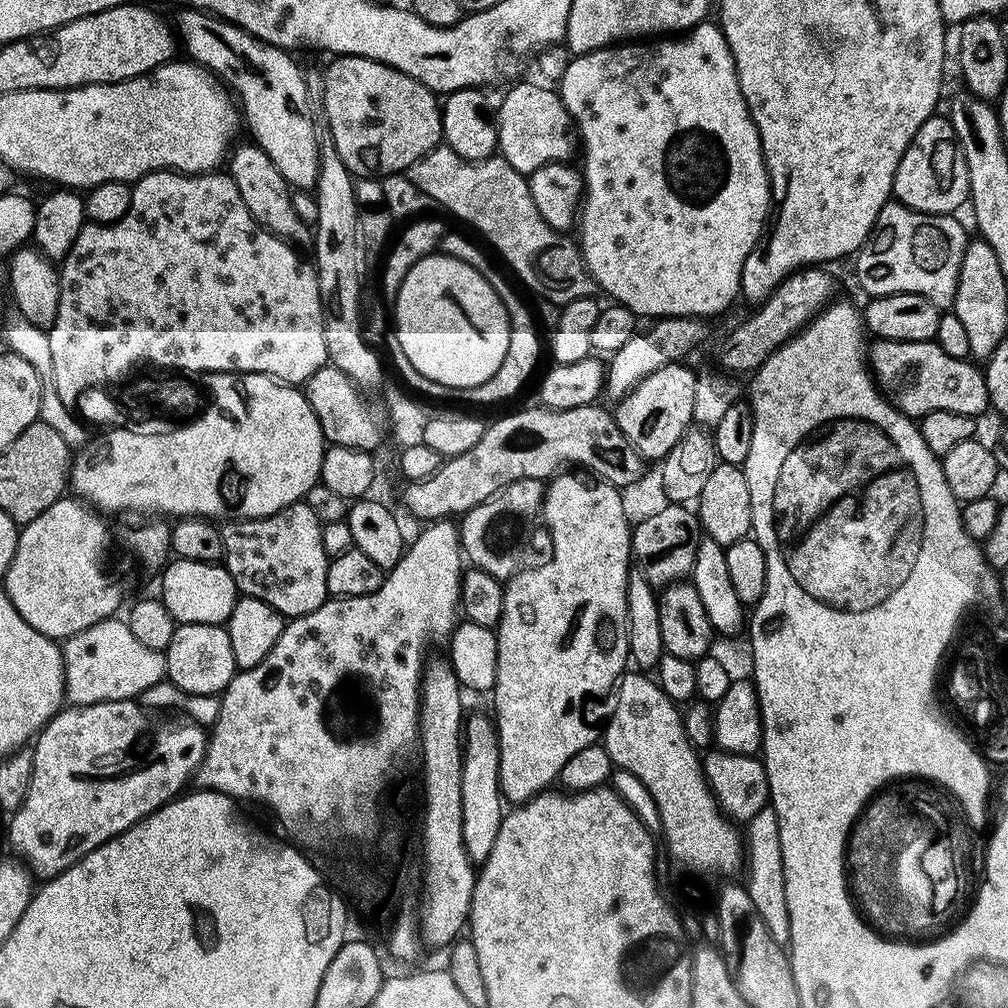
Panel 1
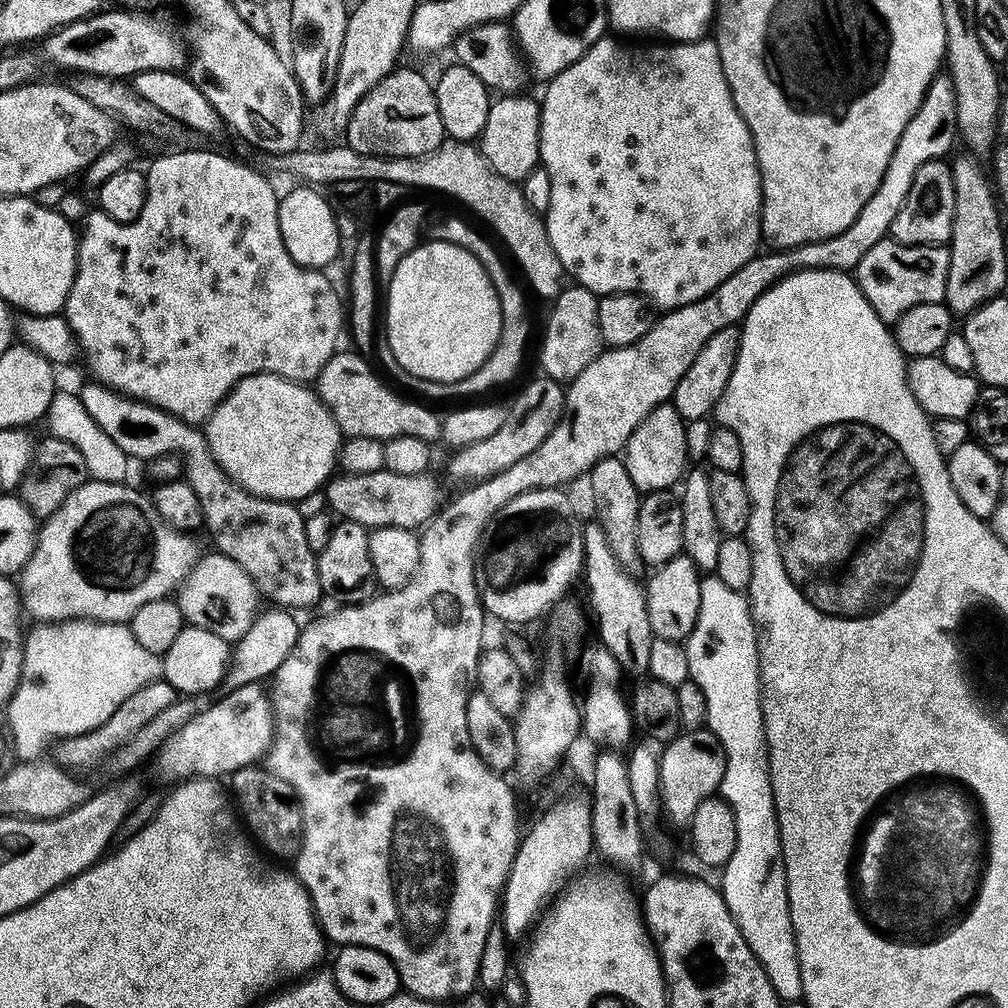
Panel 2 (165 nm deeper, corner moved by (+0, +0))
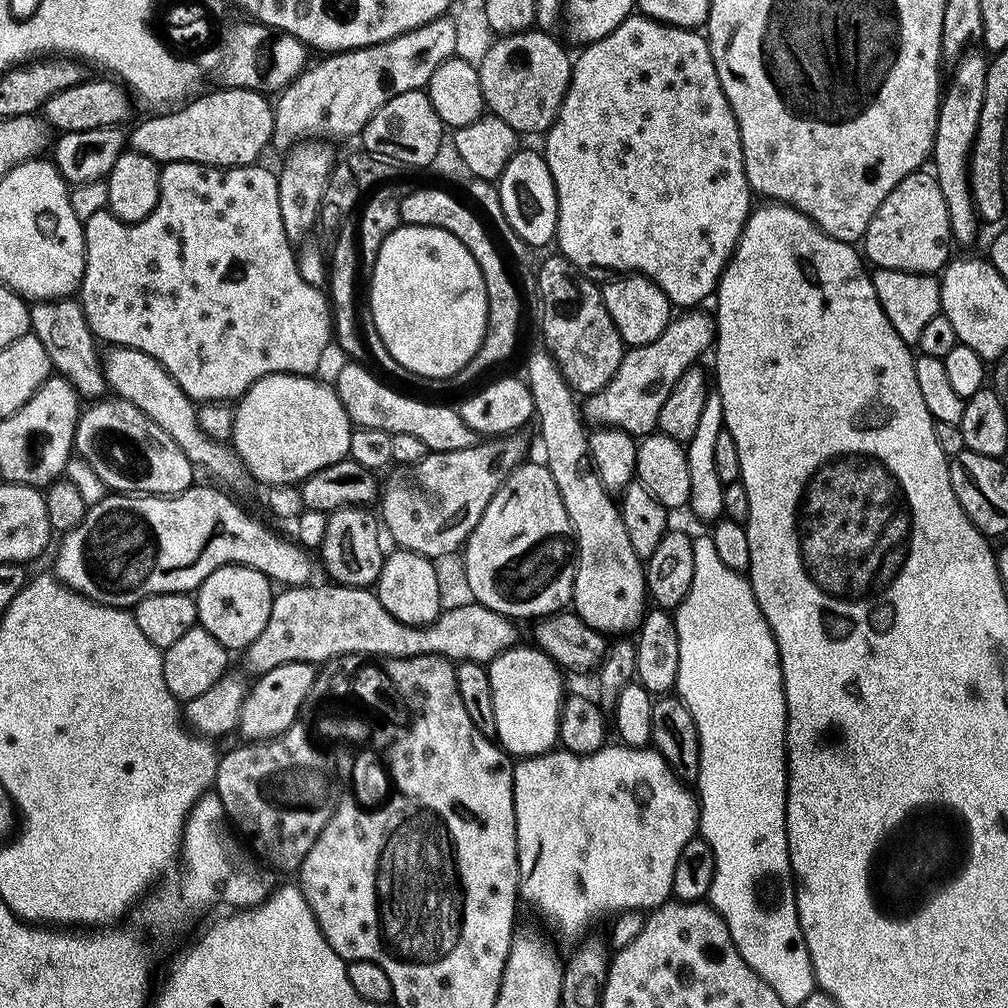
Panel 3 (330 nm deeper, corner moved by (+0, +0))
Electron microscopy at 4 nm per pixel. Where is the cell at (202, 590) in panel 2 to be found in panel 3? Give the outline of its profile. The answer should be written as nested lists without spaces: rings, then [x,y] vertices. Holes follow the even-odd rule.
[[[241,564],[222,566],[211,572],[199,588],[195,589],[194,599],[199,627],[208,631],[223,648],[245,650],[265,629],[273,597],[274,584],[266,574]]]

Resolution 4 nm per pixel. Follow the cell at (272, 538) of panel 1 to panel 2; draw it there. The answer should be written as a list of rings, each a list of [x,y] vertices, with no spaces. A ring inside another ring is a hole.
[[[88,382],[84,389],[78,392],[86,413],[102,428],[115,445],[124,451],[133,461],[147,462],[159,456],[178,455],[182,459],[182,474],[202,505],[204,523],[210,530],[217,551],[238,562],[253,582],[257,593],[264,599],[268,598],[273,605],[288,609],[308,608],[323,597],[321,582],[318,577],[317,555],[307,545],[305,522],[299,513],[297,505],[283,500],[266,499],[246,491],[236,484],[226,473],[209,450],[207,435],[195,425],[185,423],[174,414],[156,408],[145,400],[133,400],[122,392],[115,392],[104,384]]]

